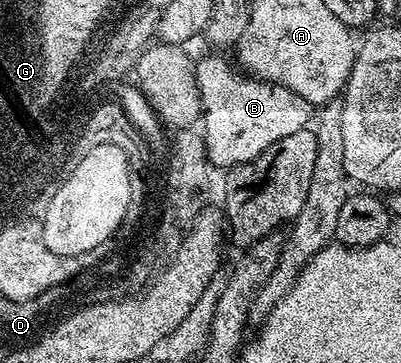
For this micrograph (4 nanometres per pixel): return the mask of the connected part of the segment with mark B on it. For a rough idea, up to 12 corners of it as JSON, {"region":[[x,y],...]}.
{"region":[[219,55],[195,77],[203,142],[227,169],[304,130],[312,104],[238,79]]}

